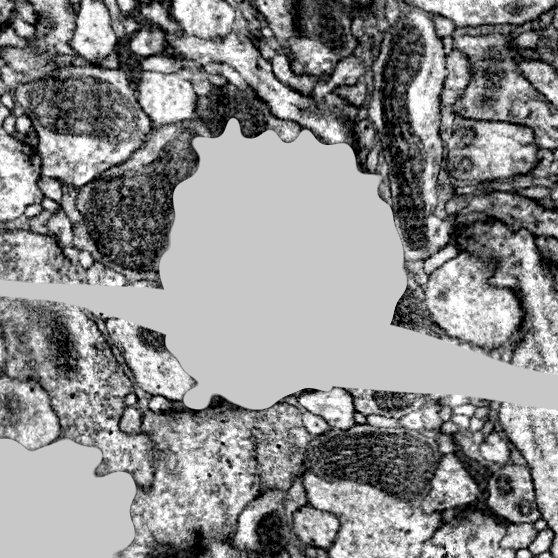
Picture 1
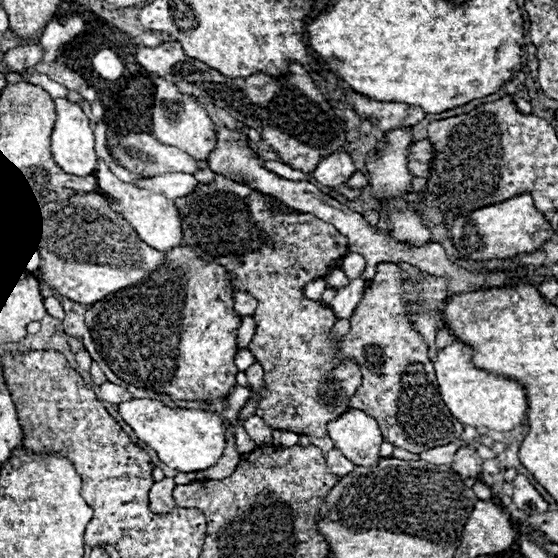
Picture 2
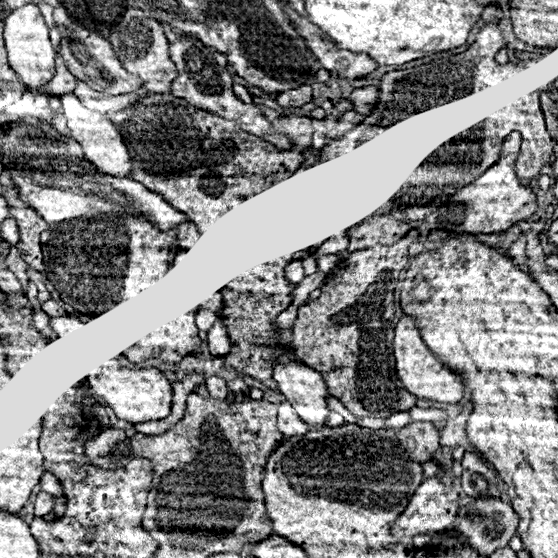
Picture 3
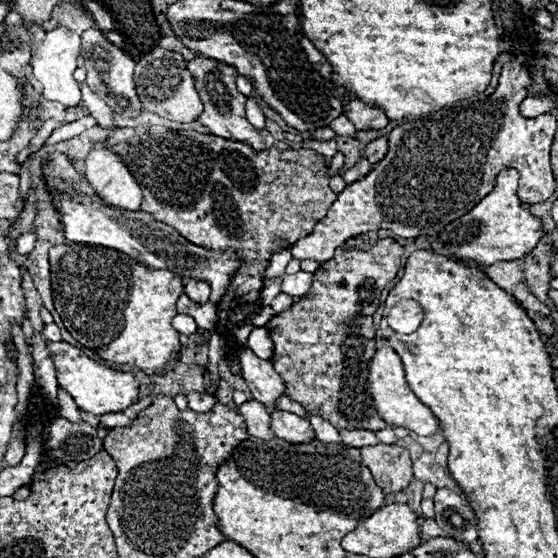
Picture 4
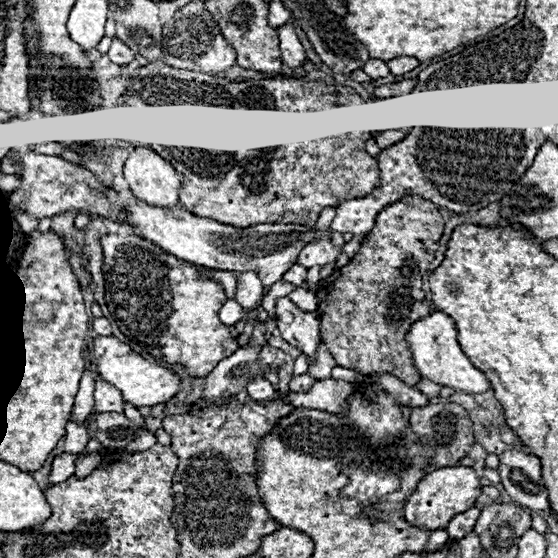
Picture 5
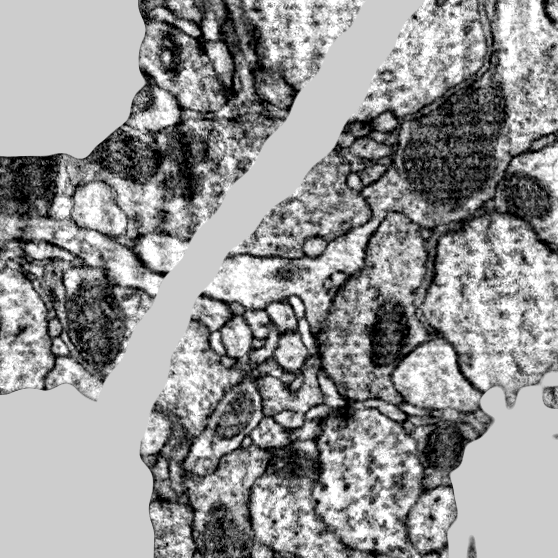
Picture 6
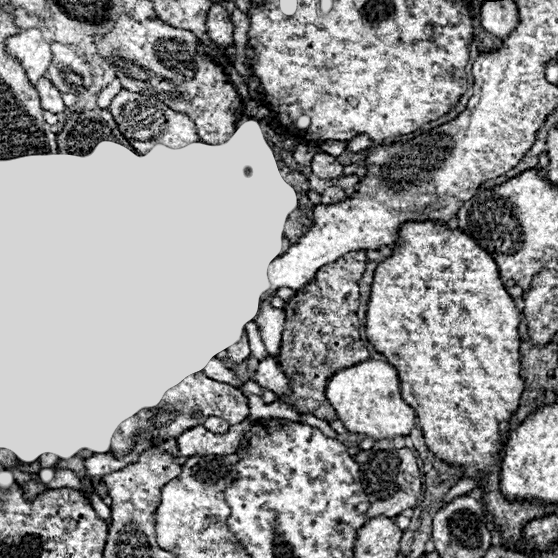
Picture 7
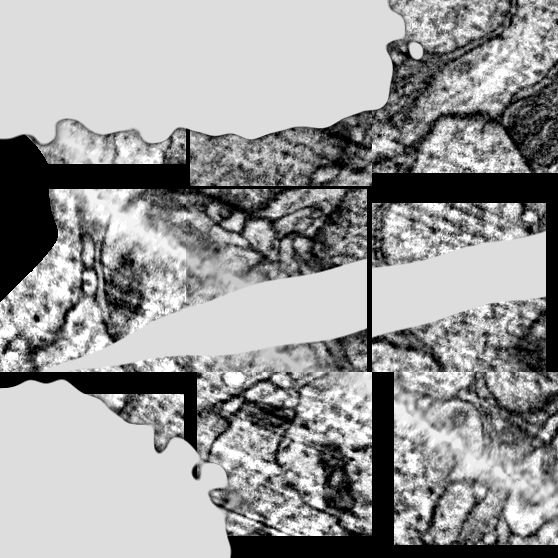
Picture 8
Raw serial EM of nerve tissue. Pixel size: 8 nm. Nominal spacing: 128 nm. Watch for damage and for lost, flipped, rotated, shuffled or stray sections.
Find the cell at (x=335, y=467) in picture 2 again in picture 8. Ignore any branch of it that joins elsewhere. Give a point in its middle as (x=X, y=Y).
(x=283, y=380)

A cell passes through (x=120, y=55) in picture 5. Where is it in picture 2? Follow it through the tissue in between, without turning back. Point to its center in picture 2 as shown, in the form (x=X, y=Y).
(x=175, y=185)

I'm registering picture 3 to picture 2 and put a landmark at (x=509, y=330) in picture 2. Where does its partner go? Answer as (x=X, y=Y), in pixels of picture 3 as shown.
(x=469, y=300)

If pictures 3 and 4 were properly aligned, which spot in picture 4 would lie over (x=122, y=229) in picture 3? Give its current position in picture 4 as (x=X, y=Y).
(x=131, y=254)

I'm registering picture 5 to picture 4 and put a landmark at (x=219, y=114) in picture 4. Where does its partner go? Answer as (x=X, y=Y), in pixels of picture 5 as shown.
(x=253, y=57)

